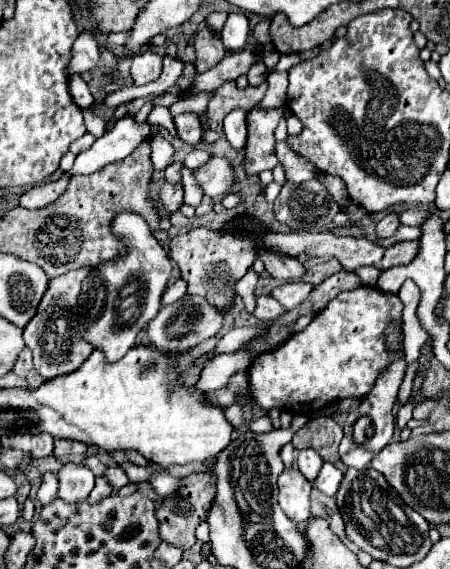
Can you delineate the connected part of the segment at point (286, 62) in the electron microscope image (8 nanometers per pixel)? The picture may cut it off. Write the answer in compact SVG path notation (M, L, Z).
M289 54L289 56L281 56L281 60L277 62L277 66L275 66L275 68L273 68L271 72L285 72L285 70L289 70L291 66L295 66L297 62L301 62L297 54Z

